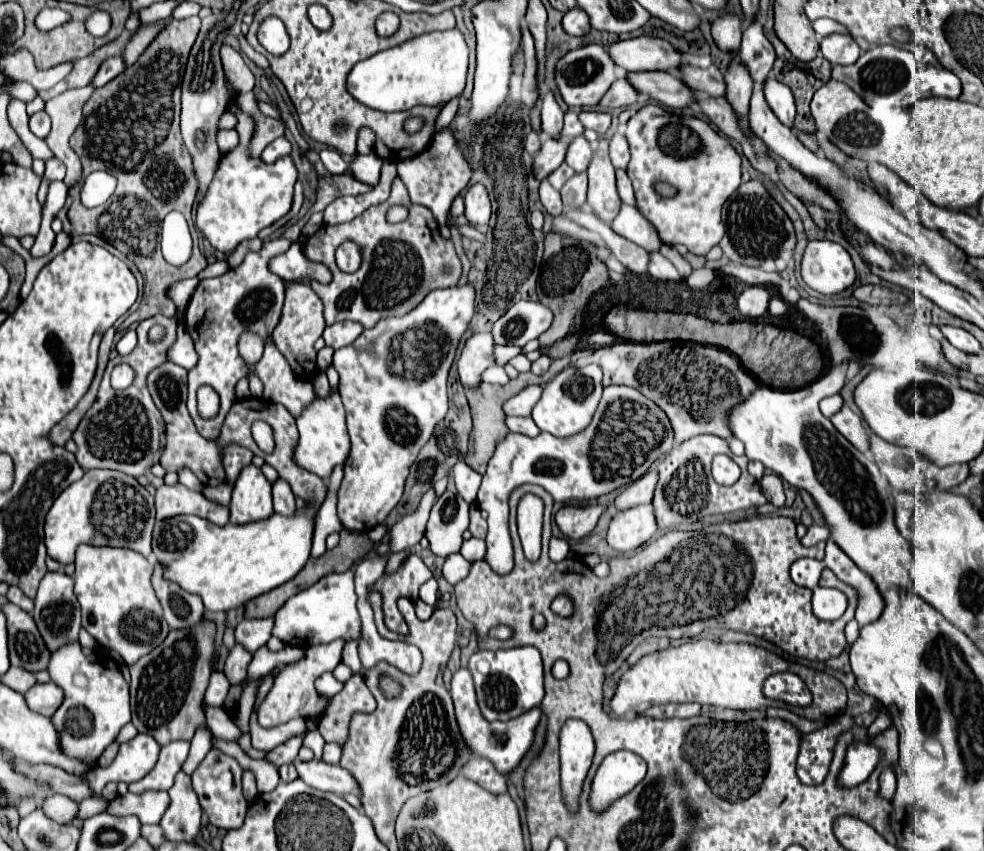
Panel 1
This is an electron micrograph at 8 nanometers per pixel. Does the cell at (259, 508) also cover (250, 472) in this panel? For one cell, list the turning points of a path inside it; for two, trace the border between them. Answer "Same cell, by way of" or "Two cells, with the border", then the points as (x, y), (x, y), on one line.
Same cell, by way of (251, 507)

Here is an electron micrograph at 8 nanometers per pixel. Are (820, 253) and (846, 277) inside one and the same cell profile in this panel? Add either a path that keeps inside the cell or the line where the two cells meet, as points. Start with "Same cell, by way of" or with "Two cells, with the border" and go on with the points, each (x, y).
Same cell, by way of (835, 268)

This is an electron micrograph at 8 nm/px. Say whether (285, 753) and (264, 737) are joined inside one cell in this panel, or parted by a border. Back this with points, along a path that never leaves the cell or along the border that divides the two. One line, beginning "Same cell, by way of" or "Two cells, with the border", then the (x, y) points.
Two cells, with the border (268, 752), (276, 748), (276, 746), (280, 746), (286, 740), (307, 731)

